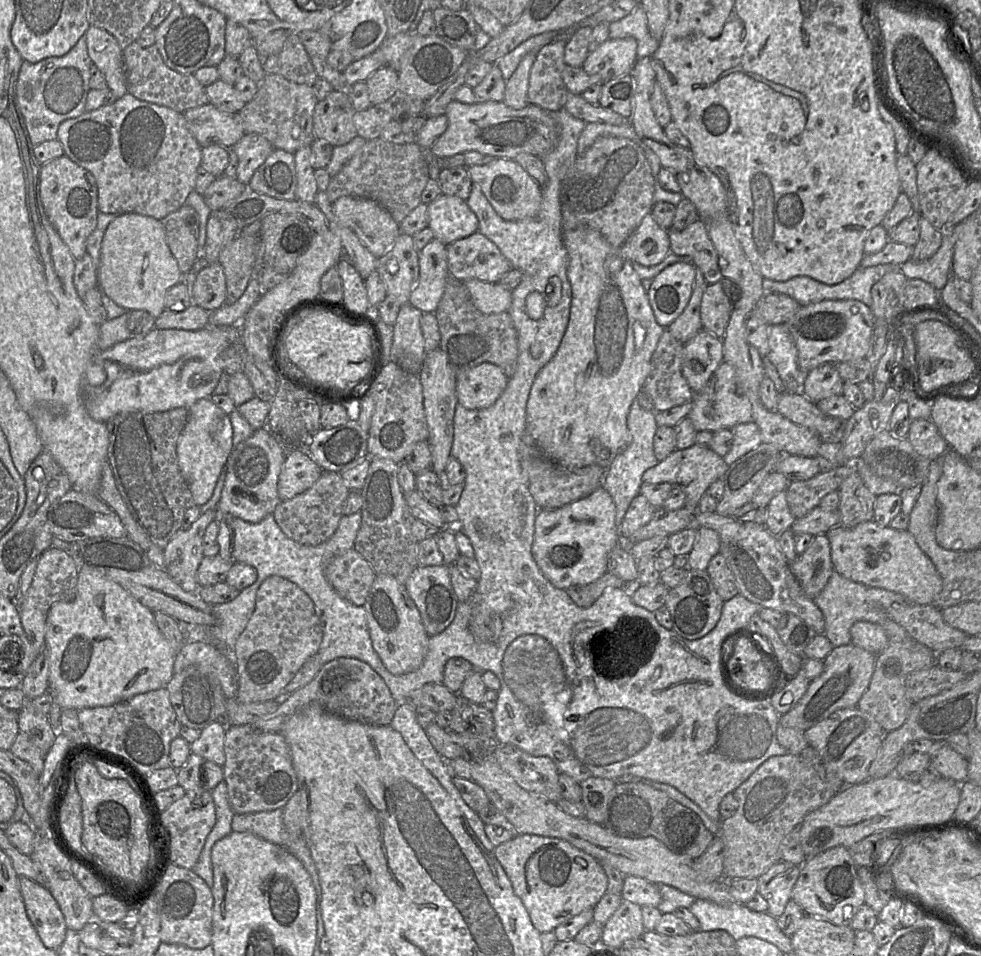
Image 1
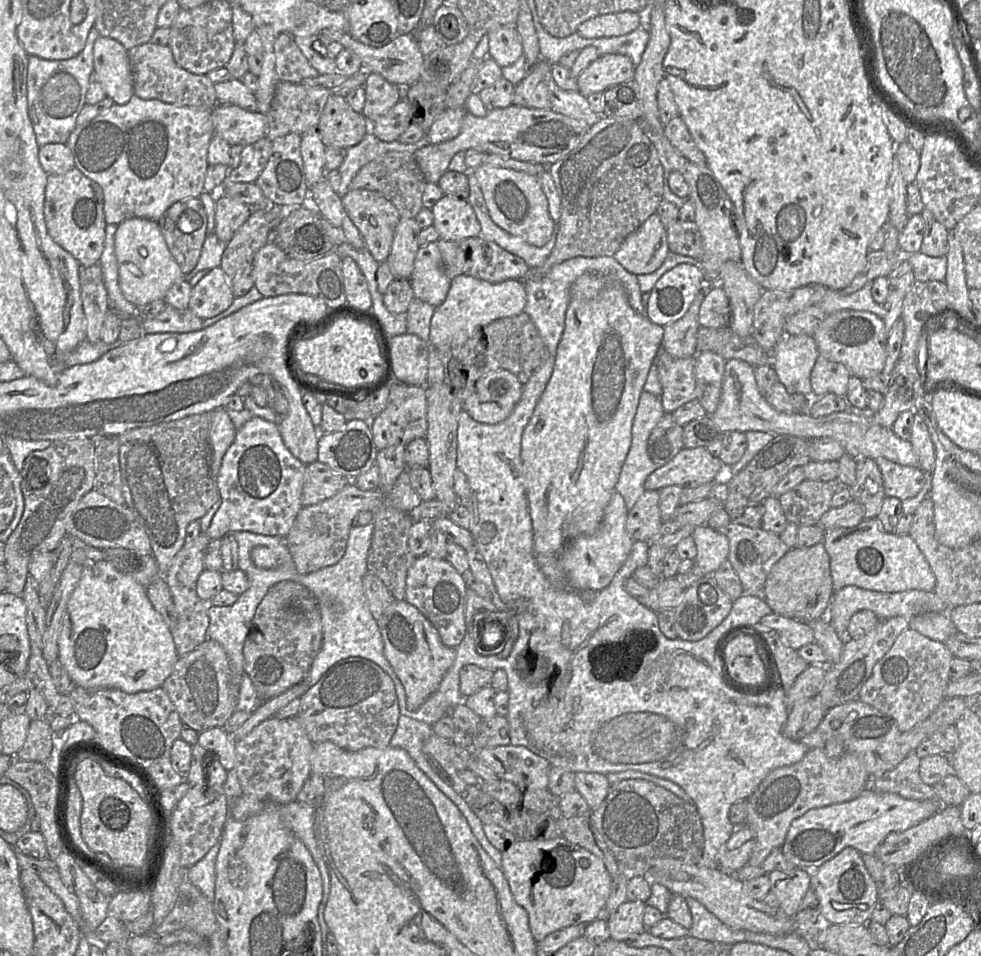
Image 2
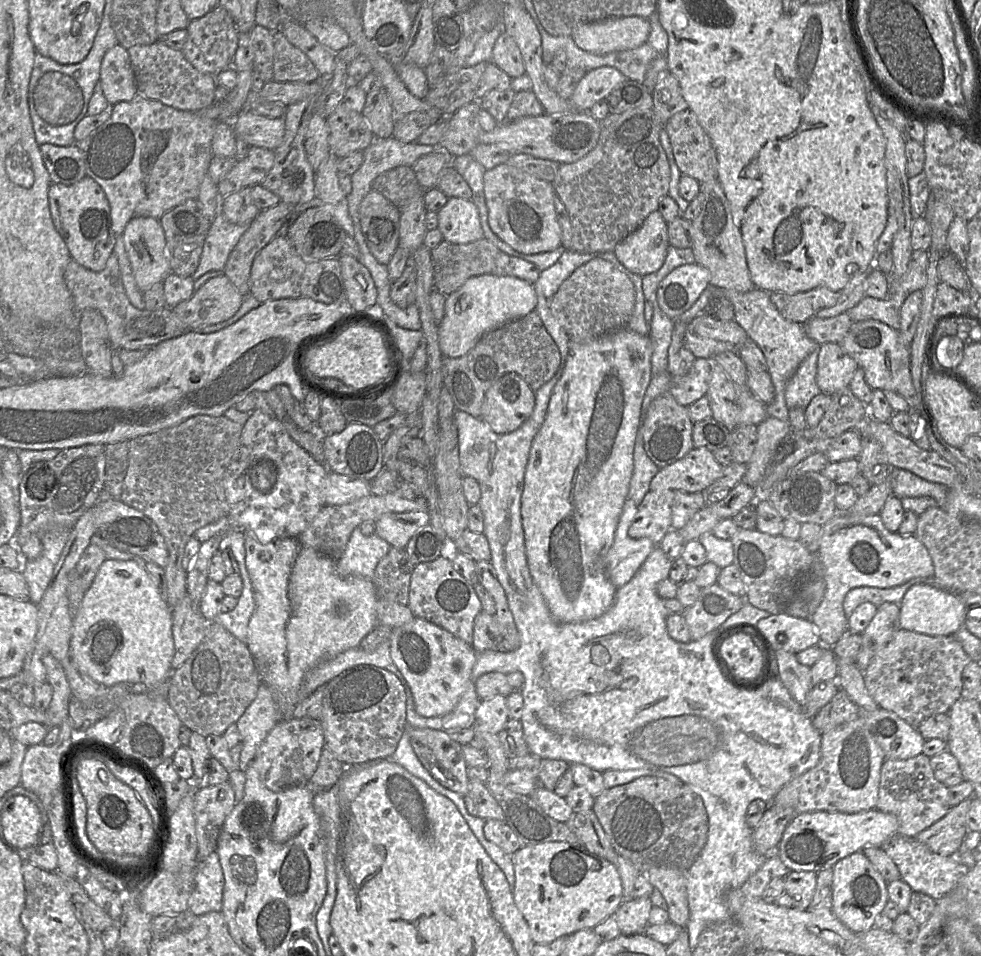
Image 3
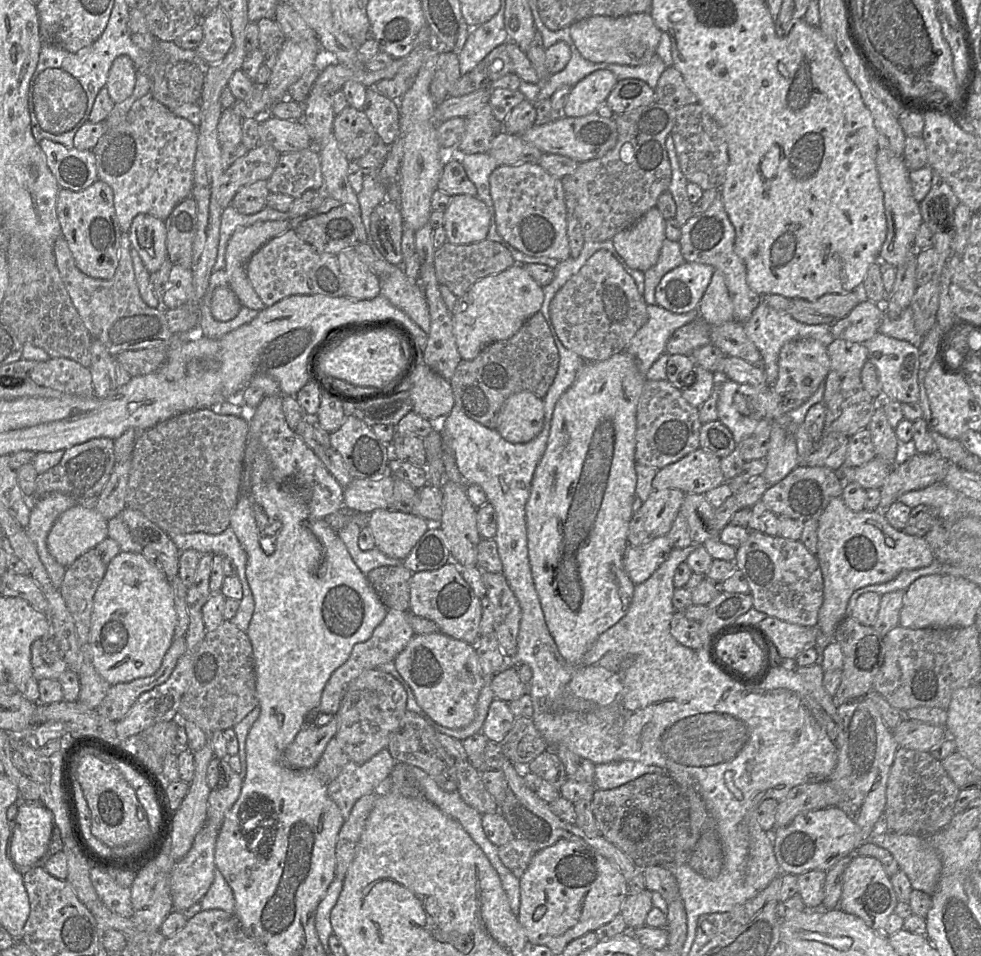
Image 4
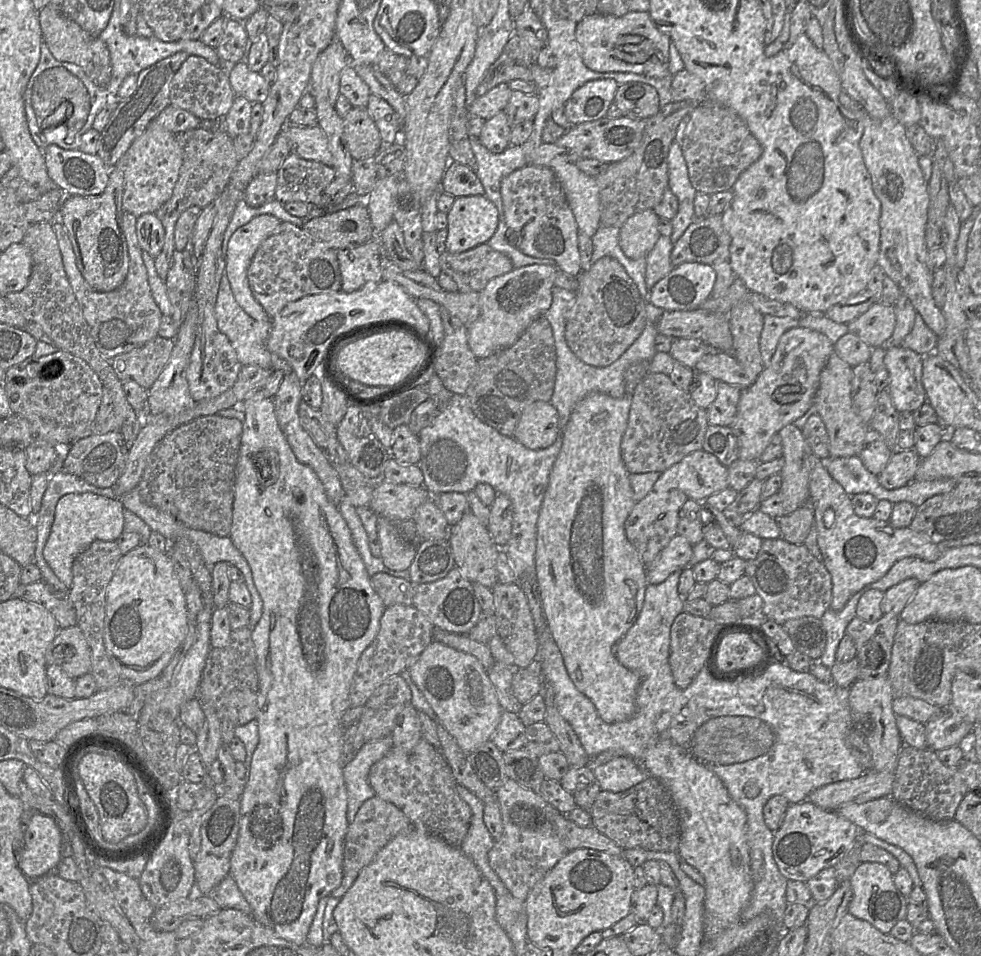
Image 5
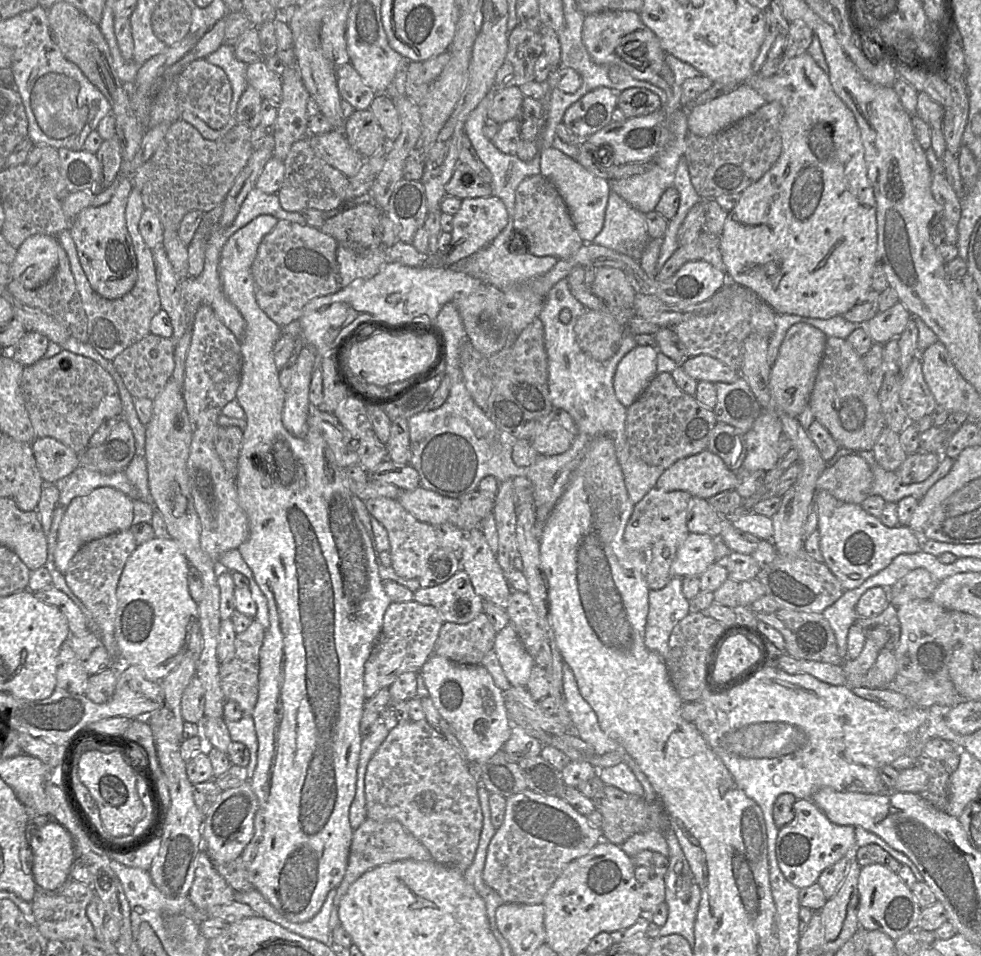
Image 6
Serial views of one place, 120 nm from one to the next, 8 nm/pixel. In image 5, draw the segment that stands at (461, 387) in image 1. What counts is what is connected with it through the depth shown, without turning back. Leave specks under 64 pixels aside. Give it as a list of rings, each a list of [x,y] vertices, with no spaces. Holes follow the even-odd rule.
[[[536,401],[523,410],[513,438],[531,450],[540,450],[551,446],[560,435],[560,418],[555,407]]]

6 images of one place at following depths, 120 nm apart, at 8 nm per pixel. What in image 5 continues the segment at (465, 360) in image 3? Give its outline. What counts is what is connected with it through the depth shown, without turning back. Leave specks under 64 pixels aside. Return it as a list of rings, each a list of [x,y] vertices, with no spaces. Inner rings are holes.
[[[544,316],[535,319],[509,348],[478,359],[477,370],[465,396],[475,416],[501,435],[513,437],[523,410],[536,401],[550,402],[556,377],[556,348],[550,323]]]

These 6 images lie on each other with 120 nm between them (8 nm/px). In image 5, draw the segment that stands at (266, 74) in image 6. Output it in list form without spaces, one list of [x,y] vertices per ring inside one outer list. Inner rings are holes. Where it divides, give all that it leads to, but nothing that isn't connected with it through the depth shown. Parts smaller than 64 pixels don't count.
[[[240,61],[230,66],[228,79],[235,96],[244,97],[251,103],[262,103],[267,98],[270,83],[259,72],[250,70],[245,61]]]

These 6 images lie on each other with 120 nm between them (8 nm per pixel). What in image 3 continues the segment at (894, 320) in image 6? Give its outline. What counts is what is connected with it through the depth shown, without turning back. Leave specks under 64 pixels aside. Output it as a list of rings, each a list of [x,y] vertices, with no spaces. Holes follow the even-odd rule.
[[[847,313],[832,318],[811,317],[803,324],[807,336],[822,345],[824,343],[840,343],[849,331],[853,320]]]

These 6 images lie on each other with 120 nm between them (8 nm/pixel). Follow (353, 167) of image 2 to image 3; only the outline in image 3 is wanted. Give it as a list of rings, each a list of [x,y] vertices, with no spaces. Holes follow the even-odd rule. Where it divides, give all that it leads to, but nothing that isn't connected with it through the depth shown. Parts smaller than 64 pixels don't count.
[[[374,135],[370,145],[363,151],[361,167],[351,175],[352,190],[347,195],[351,219],[359,219],[359,206],[372,190],[372,183],[380,174],[398,166],[412,167],[424,155],[439,146],[421,144],[418,141],[402,142],[393,137],[381,138]]]

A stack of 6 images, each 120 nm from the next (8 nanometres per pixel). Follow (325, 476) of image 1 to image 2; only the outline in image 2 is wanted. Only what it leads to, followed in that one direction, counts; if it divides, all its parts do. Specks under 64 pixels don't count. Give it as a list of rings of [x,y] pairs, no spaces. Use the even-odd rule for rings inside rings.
[[[350,482],[333,497],[302,507],[285,537],[298,572],[309,574],[338,563],[345,554],[354,517],[361,511],[373,511],[383,501],[384,495],[379,489],[365,491]]]

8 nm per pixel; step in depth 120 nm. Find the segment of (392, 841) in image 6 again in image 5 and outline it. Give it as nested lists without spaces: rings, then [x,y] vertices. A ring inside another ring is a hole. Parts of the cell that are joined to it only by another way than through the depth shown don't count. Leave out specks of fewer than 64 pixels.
[[[376,795],[366,800],[359,808],[353,822],[348,823],[343,851],[343,876],[340,885],[331,892],[331,895],[341,899],[352,886],[360,871],[373,861],[377,853],[388,842],[412,829],[412,824],[405,813],[392,803]]]

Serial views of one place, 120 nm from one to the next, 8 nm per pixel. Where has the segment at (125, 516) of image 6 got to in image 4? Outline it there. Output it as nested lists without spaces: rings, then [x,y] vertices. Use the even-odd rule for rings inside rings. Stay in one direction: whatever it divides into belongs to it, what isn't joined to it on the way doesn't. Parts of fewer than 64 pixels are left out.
[[[78,502],[63,512],[47,537],[52,556],[65,568],[108,538],[108,520],[95,508]]]

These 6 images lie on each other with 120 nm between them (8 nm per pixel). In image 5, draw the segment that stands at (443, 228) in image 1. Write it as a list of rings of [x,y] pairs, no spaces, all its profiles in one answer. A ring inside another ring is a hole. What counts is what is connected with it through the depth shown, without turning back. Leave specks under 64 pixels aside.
[[[485,195],[455,198],[447,218],[445,251],[451,254],[487,243],[498,226],[497,208]]]

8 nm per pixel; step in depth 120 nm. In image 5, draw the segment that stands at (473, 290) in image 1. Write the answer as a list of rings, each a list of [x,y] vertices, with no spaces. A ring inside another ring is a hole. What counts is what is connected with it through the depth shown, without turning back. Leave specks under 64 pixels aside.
[[[527,265],[515,268],[488,282],[479,292],[479,317],[467,327],[468,346],[477,359],[511,347],[538,317],[549,309],[558,268],[551,265]]]

